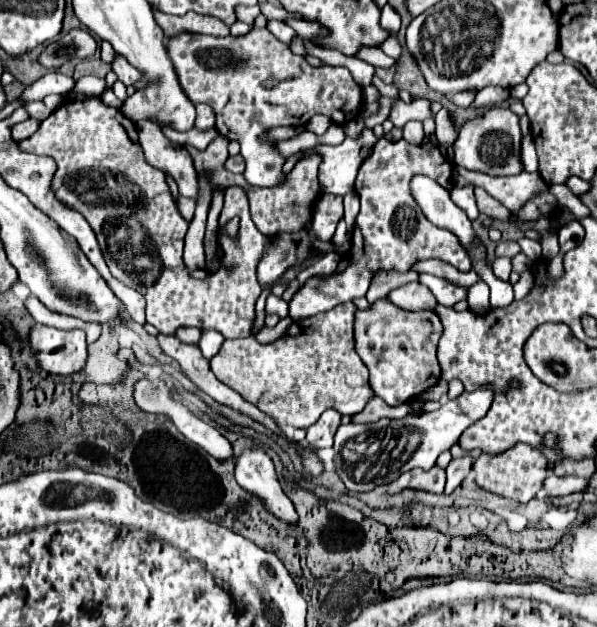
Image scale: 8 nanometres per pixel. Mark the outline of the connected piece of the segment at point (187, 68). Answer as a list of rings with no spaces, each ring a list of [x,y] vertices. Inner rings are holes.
[[[252,27],[246,35],[240,37],[210,37],[210,35],[192,35],[192,33],[182,33],[178,37],[168,39],[168,55],[172,59],[174,71],[178,75],[180,87],[186,93],[186,97],[198,105],[198,103],[208,103],[214,113],[216,113],[216,129],[220,135],[224,135],[230,141],[238,141],[242,147],[242,157],[246,161],[246,171],[244,179],[250,185],[256,187],[274,187],[280,185],[286,177],[282,173],[280,177],[274,175],[276,167],[284,167],[286,159],[280,155],[276,149],[276,143],[266,137],[266,131],[272,127],[298,127],[310,121],[316,113],[326,115],[332,119],[336,125],[350,123],[356,119],[362,111],[362,87],[354,83],[350,71],[346,67],[312,67],[304,57],[298,57],[290,51],[286,43],[280,43],[268,29],[258,29]],[[264,79],[282,79],[276,89],[264,89],[262,81]]]

